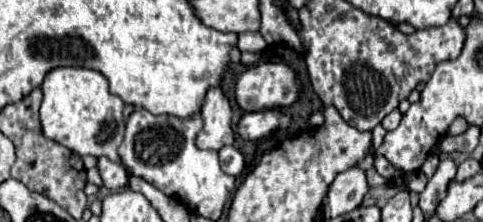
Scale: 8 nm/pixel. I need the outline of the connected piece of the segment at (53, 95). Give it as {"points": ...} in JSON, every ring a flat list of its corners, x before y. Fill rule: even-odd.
{"points":[[57,67,45,77,41,91,41,125,45,137,65,145,79,155,103,155,121,163,117,147,121,145,125,133,125,103,121,97,109,93,109,83,103,73,85,67]]}

